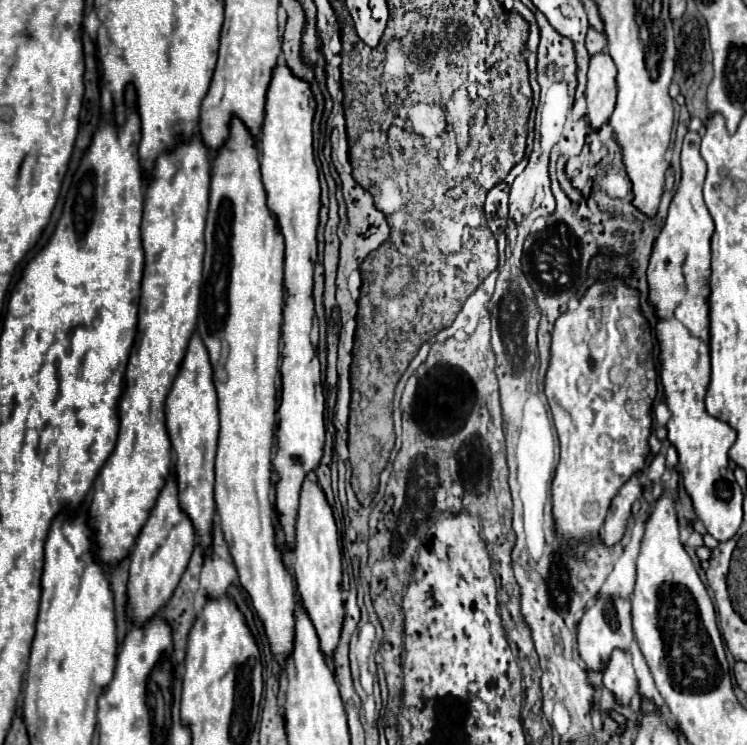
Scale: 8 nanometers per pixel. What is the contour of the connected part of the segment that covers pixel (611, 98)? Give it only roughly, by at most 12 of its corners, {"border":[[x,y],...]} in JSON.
{"border":[[606,51],[590,59],[586,119],[598,131],[616,105],[616,67]]}

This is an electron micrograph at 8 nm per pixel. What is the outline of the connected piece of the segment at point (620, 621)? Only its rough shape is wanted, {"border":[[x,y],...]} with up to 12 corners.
{"border":[[598,595],[578,623],[586,667],[634,639],[630,601]]}

